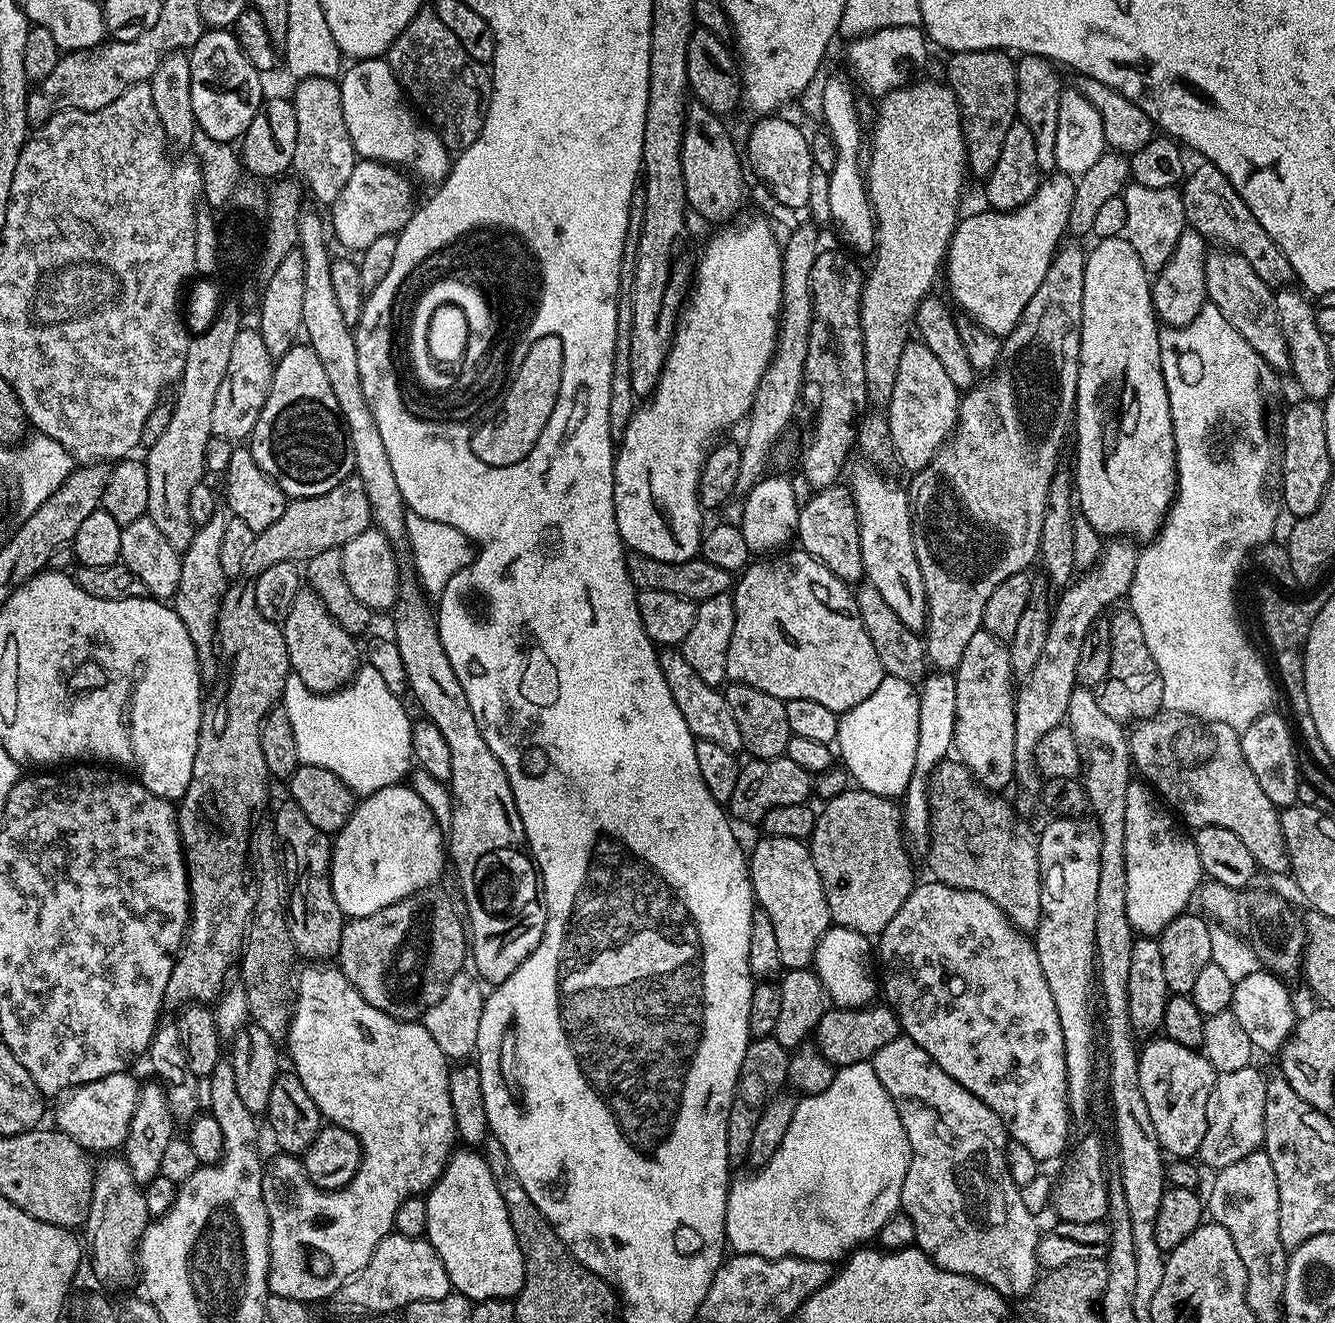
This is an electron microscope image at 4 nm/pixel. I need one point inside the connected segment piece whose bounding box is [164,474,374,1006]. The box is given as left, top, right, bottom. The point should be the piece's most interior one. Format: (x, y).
(229, 783)

